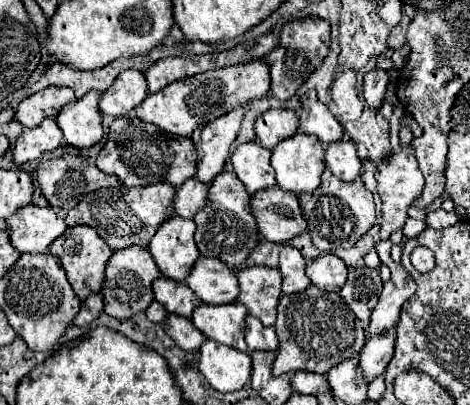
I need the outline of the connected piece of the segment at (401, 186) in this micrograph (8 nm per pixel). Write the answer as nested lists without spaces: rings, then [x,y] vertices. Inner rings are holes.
[[[401,145],[399,153],[393,153],[391,159],[379,167],[377,171],[377,181],[379,181],[379,195],[381,195],[381,203],[383,203],[383,215],[381,215],[381,239],[389,239],[389,235],[397,229],[401,229],[407,221],[407,209],[411,207],[411,203],[415,201],[415,197],[421,193],[423,187],[423,173],[419,171],[419,165],[413,157],[411,145]]]

